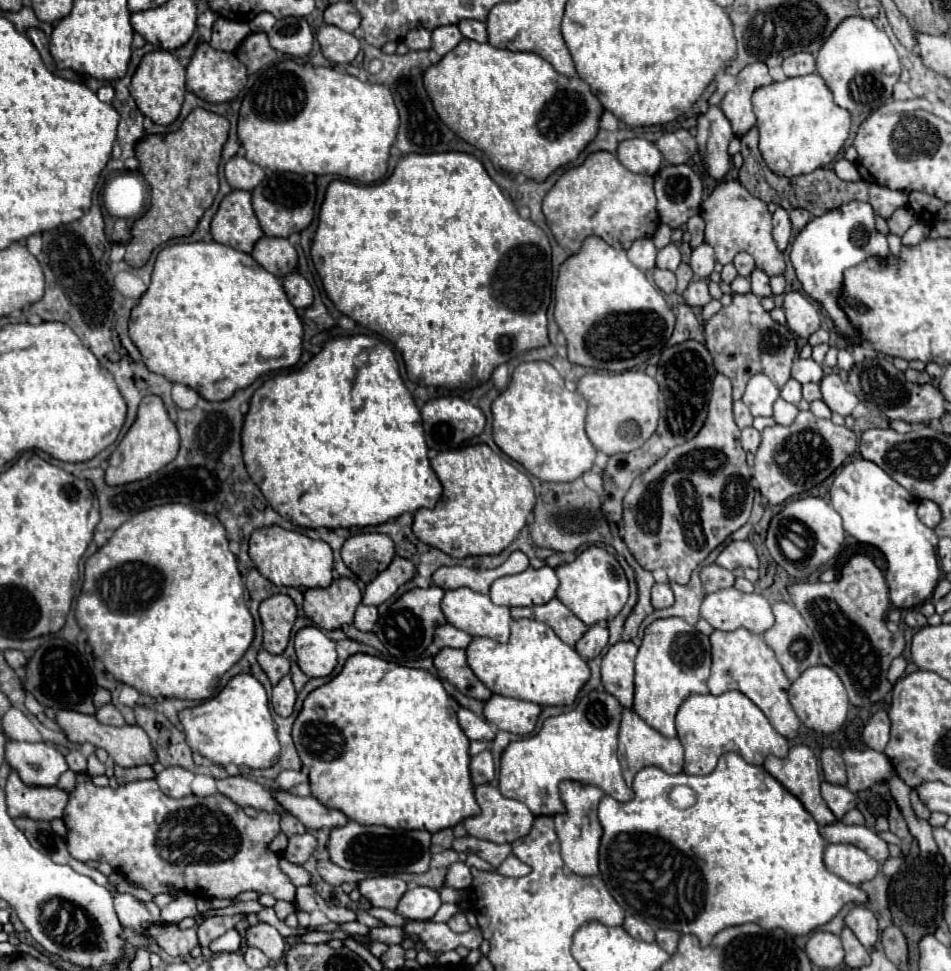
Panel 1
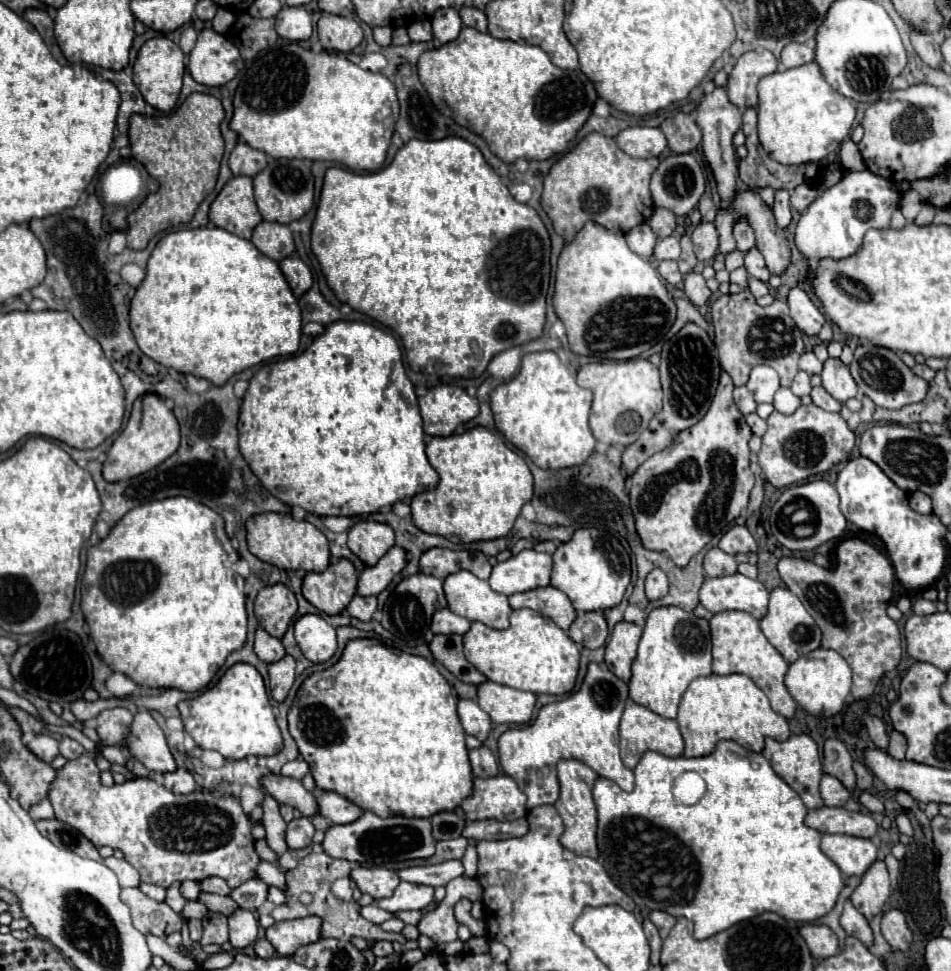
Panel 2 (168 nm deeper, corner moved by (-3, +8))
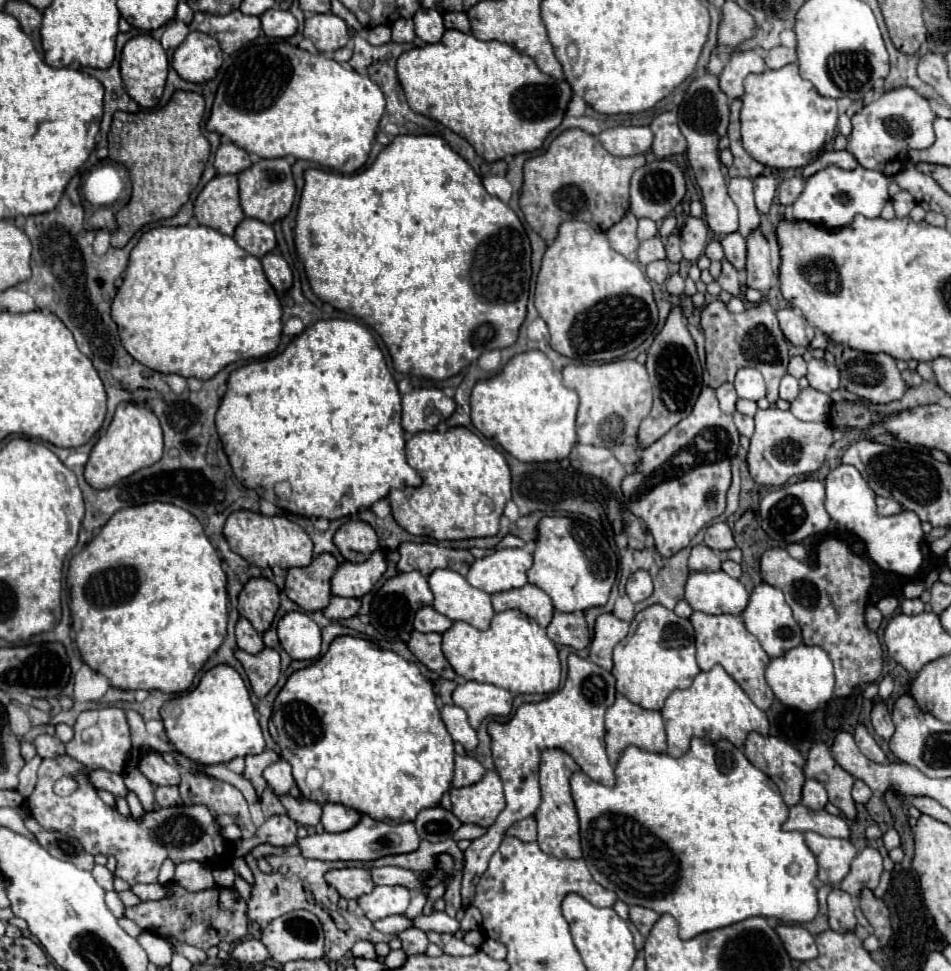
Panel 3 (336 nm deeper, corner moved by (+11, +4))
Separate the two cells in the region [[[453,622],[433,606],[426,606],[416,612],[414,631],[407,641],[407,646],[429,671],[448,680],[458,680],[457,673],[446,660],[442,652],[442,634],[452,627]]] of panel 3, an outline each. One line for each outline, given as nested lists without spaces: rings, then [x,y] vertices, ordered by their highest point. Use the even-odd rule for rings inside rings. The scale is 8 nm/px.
[[[426,606],[416,612],[414,619],[414,629],[420,633],[441,633],[448,631],[453,622],[438,611],[433,606]]]
[[[414,630],[407,646],[416,657],[417,662],[423,664],[429,671],[448,680],[458,680],[457,673],[446,660],[442,652],[441,633],[420,633]]]

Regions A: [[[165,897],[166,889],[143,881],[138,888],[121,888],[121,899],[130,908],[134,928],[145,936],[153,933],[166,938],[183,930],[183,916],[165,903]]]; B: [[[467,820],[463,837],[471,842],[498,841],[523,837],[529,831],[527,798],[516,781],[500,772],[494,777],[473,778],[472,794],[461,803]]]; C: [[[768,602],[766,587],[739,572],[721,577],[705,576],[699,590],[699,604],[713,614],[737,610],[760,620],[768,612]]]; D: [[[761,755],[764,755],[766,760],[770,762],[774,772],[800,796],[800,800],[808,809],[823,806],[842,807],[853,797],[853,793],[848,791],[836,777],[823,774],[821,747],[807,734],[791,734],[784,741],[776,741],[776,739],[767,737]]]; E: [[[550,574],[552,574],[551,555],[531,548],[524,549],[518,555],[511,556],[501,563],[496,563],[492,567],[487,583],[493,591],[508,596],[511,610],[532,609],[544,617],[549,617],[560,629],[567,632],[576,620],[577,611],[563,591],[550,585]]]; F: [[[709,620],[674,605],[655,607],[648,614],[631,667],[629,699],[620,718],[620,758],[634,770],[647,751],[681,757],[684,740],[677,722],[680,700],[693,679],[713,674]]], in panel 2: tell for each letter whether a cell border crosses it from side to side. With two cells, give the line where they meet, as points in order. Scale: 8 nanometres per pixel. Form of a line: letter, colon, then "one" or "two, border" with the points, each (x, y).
A: two, border (138, 888), (151, 898), (164, 902)
B: two, border (526, 816), (521, 816), (514, 820), (479, 819), (467, 821)
C: one
D: two, border (823, 774), (819, 780), (818, 790), (824, 805)
E: two, border (549, 585), (546, 584), (542, 587), (514, 592), (508, 596)
F: two, border (629, 699), (631, 698), (635, 702), (647, 706), (662, 716), (676, 720)

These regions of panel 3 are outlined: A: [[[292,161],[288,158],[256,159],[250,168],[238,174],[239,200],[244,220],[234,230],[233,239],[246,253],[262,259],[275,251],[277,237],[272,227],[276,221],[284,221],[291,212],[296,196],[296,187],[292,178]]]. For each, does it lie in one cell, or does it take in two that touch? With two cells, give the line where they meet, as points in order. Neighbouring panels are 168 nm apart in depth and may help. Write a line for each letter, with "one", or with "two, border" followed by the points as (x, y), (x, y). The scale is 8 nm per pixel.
A: two, border (245, 218), (257, 218), (271, 226)

